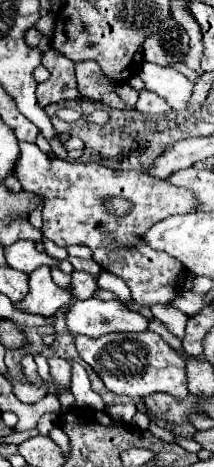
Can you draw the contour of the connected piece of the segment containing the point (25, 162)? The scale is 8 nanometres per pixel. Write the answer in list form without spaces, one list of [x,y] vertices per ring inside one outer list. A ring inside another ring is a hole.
[[[20,141],[20,159],[16,163],[16,177],[22,183],[22,189],[44,199],[40,231],[46,239],[52,239],[60,247],[88,245],[92,249],[92,259],[104,271],[124,279],[132,291],[132,299],[140,307],[172,303],[172,299],[176,299],[180,293],[176,291],[176,279],[180,279],[180,271],[186,269],[178,259],[148,247],[148,243],[144,243],[144,231],[170,215],[192,213],[198,207],[192,191],[142,171],[120,171],[98,163],[76,163],[64,159],[50,161],[38,145],[24,141]],[[106,195],[130,199],[134,203],[132,211],[126,217],[108,215],[102,207],[102,197]]]

